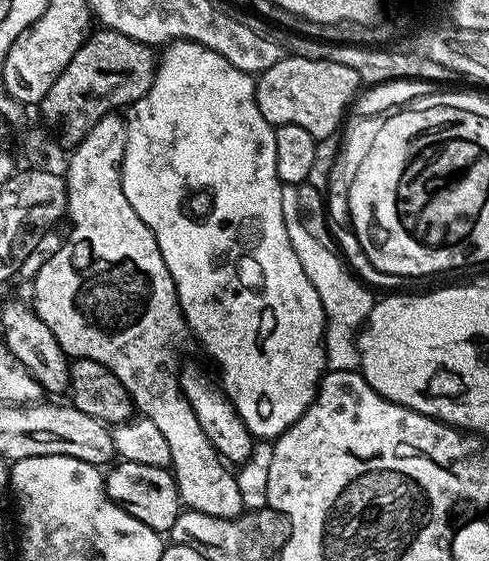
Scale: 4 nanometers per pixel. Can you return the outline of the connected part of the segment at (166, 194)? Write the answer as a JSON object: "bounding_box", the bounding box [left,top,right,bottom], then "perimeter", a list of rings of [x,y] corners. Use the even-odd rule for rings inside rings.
{"bounding_box":[122,40,327,442],"perimeter":[[[175,40],[167,43],[161,49],[154,81],[148,91],[129,109],[130,117],[127,115],[124,120],[126,153],[122,155],[122,189],[124,198],[128,198],[132,210],[140,214],[140,218],[148,226],[148,230],[152,230],[160,246],[160,254],[172,274],[178,305],[186,317],[187,329],[198,335],[198,340],[206,347],[207,354],[222,367],[220,384],[226,396],[234,404],[251,436],[259,441],[270,442],[284,430],[288,430],[288,426],[295,424],[306,413],[306,407],[314,401],[324,369],[327,367],[324,347],[326,315],[320,302],[320,294],[316,294],[316,286],[308,282],[308,274],[304,274],[304,266],[300,266],[300,258],[296,258],[296,250],[292,250],[292,242],[288,242],[288,230],[284,226],[282,209],[283,183],[276,174],[275,125],[269,124],[264,114],[260,114],[260,106],[254,97],[255,83],[255,77],[251,73],[232,66],[228,58],[216,54],[211,48],[205,48],[194,40]]]}

